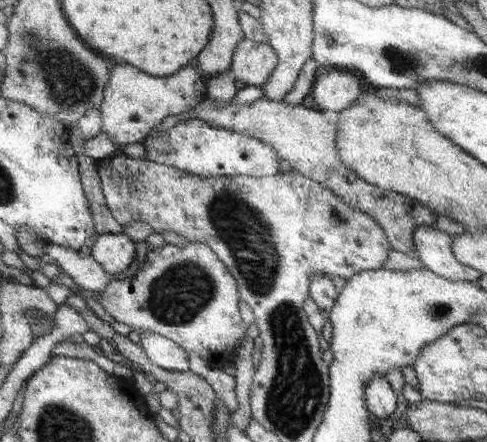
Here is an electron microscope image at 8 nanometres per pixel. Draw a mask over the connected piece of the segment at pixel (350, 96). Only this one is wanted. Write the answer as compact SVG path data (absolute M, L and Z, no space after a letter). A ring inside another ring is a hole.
M322 70L318 73L316 85L312 87L312 98L322 112L340 113L365 95L360 84L360 80L347 70Z

